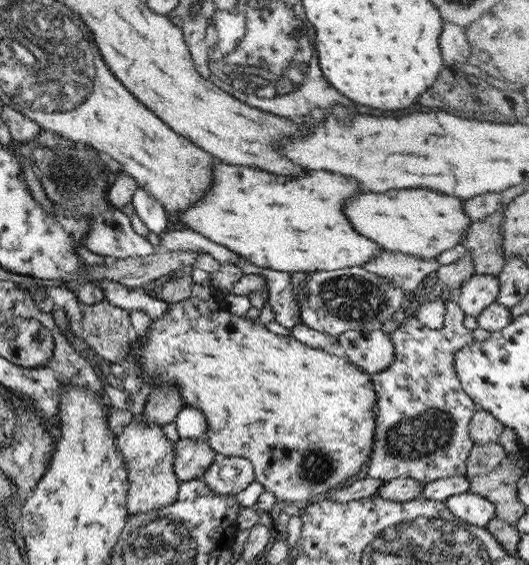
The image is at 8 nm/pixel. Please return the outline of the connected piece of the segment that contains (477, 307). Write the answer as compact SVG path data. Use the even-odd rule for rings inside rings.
M474 274L463 282L454 297L464 316L477 317L487 306L496 302L498 280L496 277Z

